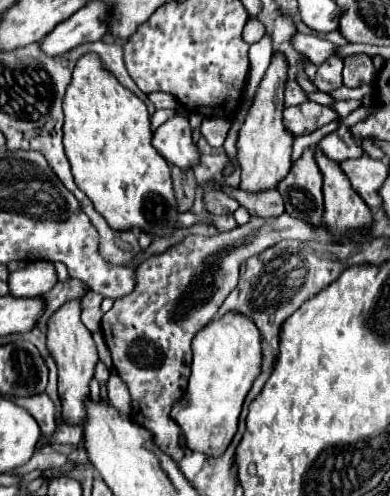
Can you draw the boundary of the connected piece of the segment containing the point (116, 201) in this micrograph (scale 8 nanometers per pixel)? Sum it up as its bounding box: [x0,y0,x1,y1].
[64,54,200,238]

